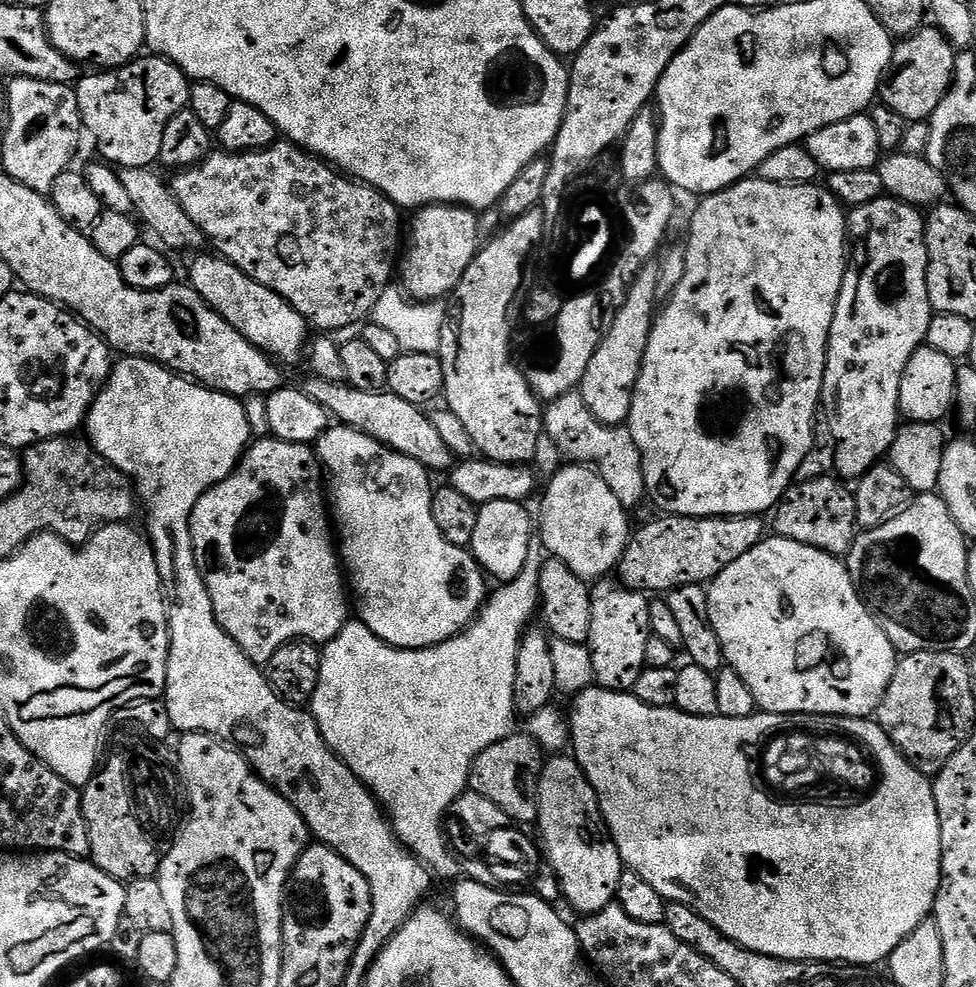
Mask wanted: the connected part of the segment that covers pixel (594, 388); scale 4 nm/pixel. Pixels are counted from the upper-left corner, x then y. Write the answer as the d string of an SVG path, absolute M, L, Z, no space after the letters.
M649 266L627 285L626 295L623 297L624 305L617 310L608 332L606 328L601 335L600 345L594 350L594 358L590 358L590 366L586 366L586 374L580 379L580 396L585 400L590 414L600 423L623 425L632 409L638 374L642 370L646 346L652 333L654 313L658 308L657 275L657 269Z

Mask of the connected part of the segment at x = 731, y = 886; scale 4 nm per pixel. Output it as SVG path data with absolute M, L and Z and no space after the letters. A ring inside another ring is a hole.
M599 686L582 689L571 702L570 752L586 774L590 786L594 786L600 797L600 809L608 833L616 843L627 871L637 872L639 876L646 878L646 882L650 882L650 886L658 890L665 902L684 904L695 910L726 938L758 954L783 960L861 966L860 964L876 964L879 960L880 963L887 961L892 951L914 930L918 930L923 920L933 915L936 887L940 885L940 819L932 793L932 780L924 777L920 773L923 771L900 753L895 742L880 729L875 719L830 716L825 720L823 716L808 716L805 712L799 712L796 716L779 716L762 711L757 711L750 718L726 718L722 715L694 718L690 714L679 712L674 706L651 708L632 692L611 692ZM796 728L808 728L808 732L852 732L852 736L868 740L868 744L876 748L876 756L884 760L884 788L880 788L880 796L876 796L872 804L856 808L856 812L816 812L816 808L788 808L788 800L784 800L784 796L780 796L780 792L772 788L772 784L780 784L780 788L784 788L784 768L768 768L768 772L764 772L764 780L760 780L756 772L760 772L760 752L764 752L764 748L768 748L768 752L772 752L772 748L780 748L780 752L784 752L784 732L796 732Z

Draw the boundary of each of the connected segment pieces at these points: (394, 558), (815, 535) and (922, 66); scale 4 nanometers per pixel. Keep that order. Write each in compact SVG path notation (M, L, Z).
M330 426L320 435L320 439L316 441L314 447L317 456L320 457L323 471L326 473L326 492L334 505L334 520L338 525L338 552L342 557L347 579L350 581L350 592L354 597L355 611L356 608L360 611L359 623L365 624L378 638L382 638L388 644L393 644L396 648L433 648L436 644L446 642L464 631L479 616L480 609L484 606L486 573L468 548L459 548L446 542L446 538L442 538L442 530L438 530L438 525L434 523L434 514L432 513L434 484L428 481L430 479L428 469L423 468L418 462L398 454L394 449L386 447L382 442L375 440L373 436L368 436L364 432L358 431L357 428L347 426Z
M835 475L793 482L771 516L770 528L775 535L802 542L802 546L814 546L814 550L822 550L831 556L847 557L858 535L853 489Z
M931 26L919 28L913 36L903 37L892 49L892 61L888 63L888 70L878 93L882 104L890 110L897 111L906 121L931 121L934 110L938 110L938 102L942 102L942 98L952 87L952 78L956 75L957 55L957 49L952 49L951 42Z

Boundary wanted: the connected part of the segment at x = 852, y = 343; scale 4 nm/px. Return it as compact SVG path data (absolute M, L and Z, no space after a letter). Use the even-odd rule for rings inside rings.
M885 194L881 200L866 202L866 206L851 209L847 217L850 259L836 303L836 317L828 335L828 357L820 395L826 412L828 408L826 423L834 438L835 475L841 481L855 482L891 453L896 433L902 427L902 374L913 354L927 341L934 313L928 293L925 213L913 204L893 200Z

